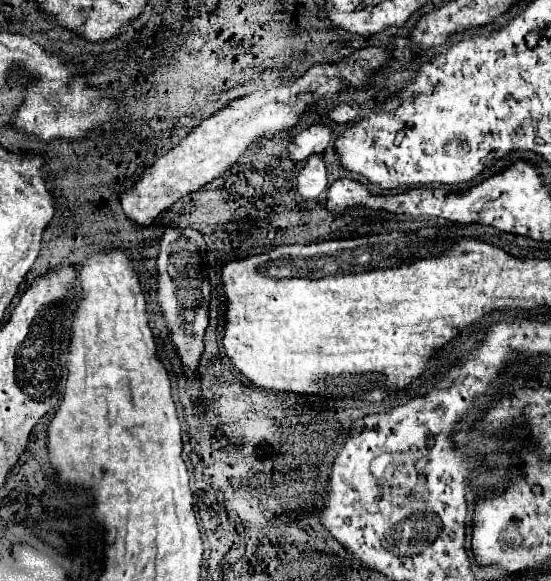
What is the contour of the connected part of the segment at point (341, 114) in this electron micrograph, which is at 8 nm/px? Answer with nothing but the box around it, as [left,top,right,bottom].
[327,103,357,123]

